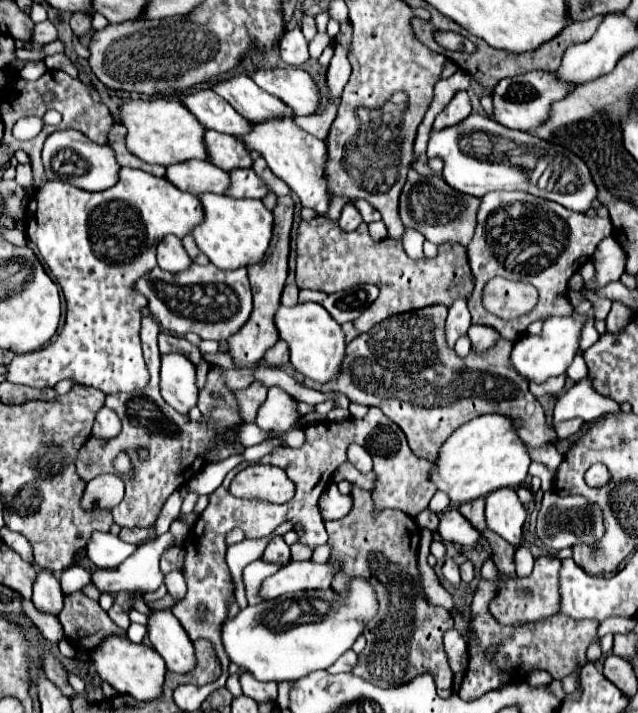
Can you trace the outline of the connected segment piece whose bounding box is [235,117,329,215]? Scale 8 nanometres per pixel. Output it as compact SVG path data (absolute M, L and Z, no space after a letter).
M271 117L269 121L253 123L253 129L245 133L245 137L235 137L235 139L239 139L251 153L261 155L267 161L269 169L281 181L285 181L293 193L297 193L297 197L305 207L315 209L319 215L327 211L329 195L323 177L327 147L321 139L315 139L313 135L301 131L289 117Z

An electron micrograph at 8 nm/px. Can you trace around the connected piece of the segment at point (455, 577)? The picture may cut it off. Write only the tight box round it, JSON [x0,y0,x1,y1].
[441,559,461,587]

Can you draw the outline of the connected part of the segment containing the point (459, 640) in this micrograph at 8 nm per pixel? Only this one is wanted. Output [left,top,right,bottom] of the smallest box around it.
[445,629,467,673]

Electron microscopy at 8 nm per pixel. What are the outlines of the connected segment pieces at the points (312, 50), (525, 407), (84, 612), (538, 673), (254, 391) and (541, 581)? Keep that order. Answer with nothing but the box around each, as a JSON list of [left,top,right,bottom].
[[309,33,331,61],[301,305,557,461],[59,591,125,651],[527,669,553,685],[235,381,267,423],[481,555,561,625]]

